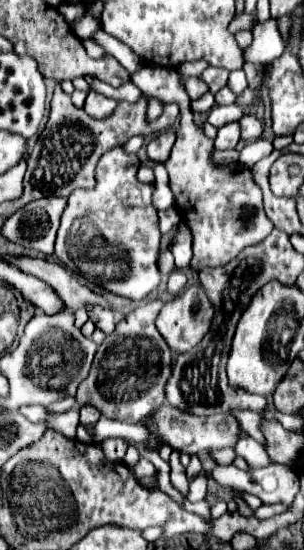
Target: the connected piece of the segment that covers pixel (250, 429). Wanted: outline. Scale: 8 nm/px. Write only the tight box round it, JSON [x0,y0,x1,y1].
[234,411,266,447]

